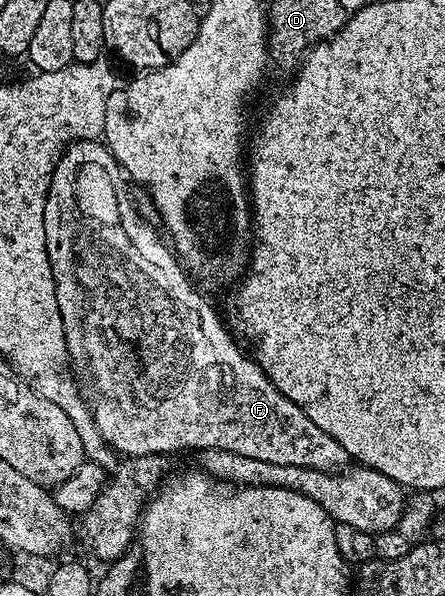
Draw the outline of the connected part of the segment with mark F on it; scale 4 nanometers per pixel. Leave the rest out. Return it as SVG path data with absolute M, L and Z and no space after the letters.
M76 140L64 149L64 153L60 155L60 160L56 164L44 215L48 261L50 270L54 274L54 290L58 298L58 310L62 314L64 323L68 358L82 385L82 392L92 411L94 422L97 423L98 431L105 442L124 458L164 456L169 454L168 452L184 452L187 448L196 448L195 450L213 448L214 450L230 450L246 458L258 458L258 462L274 462L274 466L298 466L331 473L343 469L350 460L346 450L338 446L336 437L314 426L314 422L310 422L310 418L306 418L306 414L294 402L290 402L290 398L286 398L286 394L282 394L282 390L278 390L274 382L270 382L268 373L260 369L255 359L247 351L244 353L232 341L233 333L231 331L228 333L224 329L219 314L196 293L195 288L188 281L189 273L181 264L177 253L167 243L164 245L160 241L159 234L140 217L139 210L132 205L132 196L128 193L124 180L126 181L125 173L107 144L100 140Z

